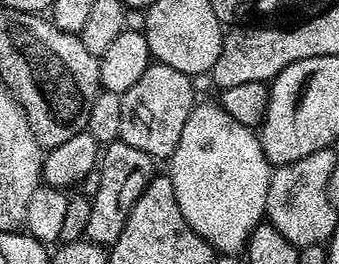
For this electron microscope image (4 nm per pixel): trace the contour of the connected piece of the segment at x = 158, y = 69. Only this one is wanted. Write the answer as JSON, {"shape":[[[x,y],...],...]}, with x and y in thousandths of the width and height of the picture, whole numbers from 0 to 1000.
{"shape":[[[457,231],[440,239],[431,277],[419,277],[401,318],[383,322],[383,337],[372,337],[372,352],[354,367],[360,504],[351,538],[395,549],[395,564],[419,564],[419,580],[448,591],[460,610],[484,610],[507,591],[534,530],[549,451],[584,386],[566,314],[569,288],[525,277],[525,261],[501,261],[501,246]]]}

